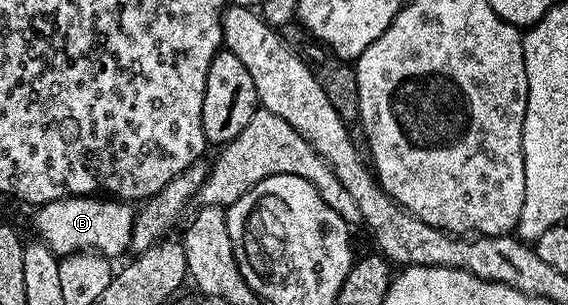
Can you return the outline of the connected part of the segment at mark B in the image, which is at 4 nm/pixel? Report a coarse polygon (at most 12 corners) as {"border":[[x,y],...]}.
{"border":[[63,197],[39,206],[36,233],[57,255],[128,253],[134,209]]}

